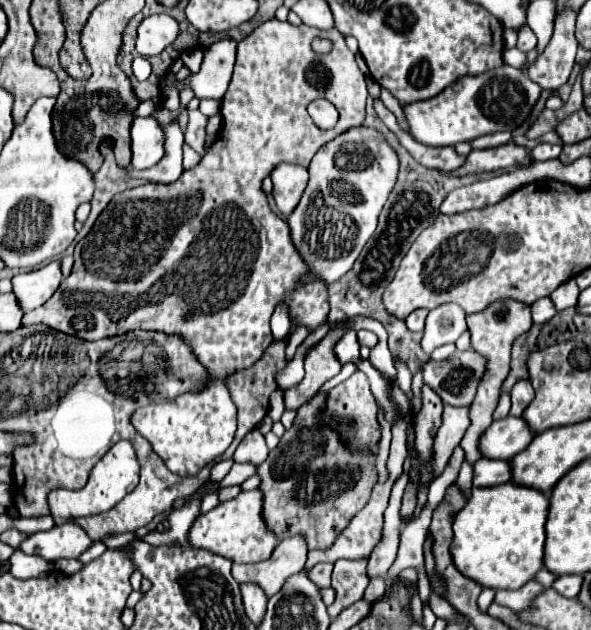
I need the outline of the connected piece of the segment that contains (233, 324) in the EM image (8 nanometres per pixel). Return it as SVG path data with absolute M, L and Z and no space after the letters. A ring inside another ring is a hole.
M268 20L264 24L260 24L252 34L248 34L244 40L238 42L238 58L234 64L233 74L229 83L228 89L221 101L220 114L223 120L223 126L218 134L218 140L212 142L210 148L206 148L202 160L190 168L190 170L184 170L182 176L172 182L172 184L154 184L154 182L148 182L144 186L138 186L138 188L130 188L130 190L124 190L120 194L116 194L110 204L102 210L102 214L98 216L98 220L94 222L90 234L86 238L82 238L78 244L76 244L76 250L74 250L74 268L70 272L70 276L66 280L62 280L62 284L58 286L58 290L54 292L54 296L38 306L36 310L24 314L22 318L22 326L32 326L32 324L44 324L44 326L50 326L54 330L60 330L64 334L72 334L72 336L78 336L78 338L84 338L84 340L100 340L100 338L106 338L106 336L116 336L116 334L124 334L128 330L136 330L136 328L142 328L142 330L162 330L166 334L174 334L178 332L180 336L186 338L186 342L194 348L196 356L200 358L202 364L206 364L208 372L210 372L210 388L198 392L198 394L182 394L175 400L170 402L163 402L146 406L146 408L140 408L134 412L132 416L132 424L134 428L146 438L150 440L154 452L166 462L168 470L178 474L178 476L196 476L204 466L208 466L216 456L222 456L224 450L230 446L230 442L234 440L234 434L236 434L236 406L234 402L230 400L230 394L228 394L228 388L224 386L224 378L228 374L234 374L236 370L244 370L244 368L250 368L262 354L264 350L268 348L268 344L272 342L272 332L270 332L270 316L276 308L276 304L280 300L288 300L290 302L290 316L296 318L300 324L308 326L310 330L314 330L318 324L322 324L326 320L326 314L328 314L328 294L326 294L326 284L322 282L310 282L302 288L294 288L294 282L296 278L306 270L306 264L302 262L302 258L298 256L298 252L294 250L292 242L290 242L290 230L288 230L288 224L284 220L280 220L276 214L272 214L270 206L268 206L268 200L262 192L262 180L264 176L270 174L270 170L280 164L280 162L286 162L290 164L298 164L298 166L308 166L312 156L316 154L316 150L324 144L328 144L330 140L334 140L334 136L340 136L342 132L350 130L350 128L356 128L356 126L362 126L364 124L364 104L366 104L366 98L368 98L368 90L366 90L366 82L364 82L364 74L360 72L358 64L356 64L356 58L354 54L348 50L346 46L346 40L344 40L344 34L340 34L336 28L332 30L320 30L320 28L310 28L306 24L300 24L300 26L294 26L290 22L280 22L280 20ZM312 38L330 38L334 42L334 48L330 54L314 54L312 48L310 48L310 42ZM316 98L328 98L332 100L332 104L336 106L336 110L340 112L340 120L334 128L330 130L320 130L310 114L306 112L306 106L316 100Z

